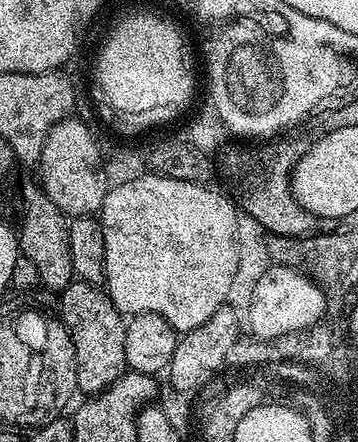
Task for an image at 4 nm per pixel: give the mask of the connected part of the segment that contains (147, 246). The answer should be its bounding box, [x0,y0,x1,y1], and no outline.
[101,172,240,332]

